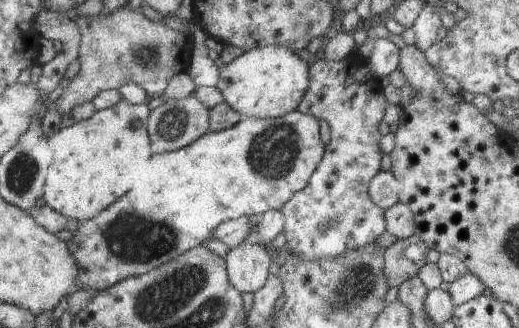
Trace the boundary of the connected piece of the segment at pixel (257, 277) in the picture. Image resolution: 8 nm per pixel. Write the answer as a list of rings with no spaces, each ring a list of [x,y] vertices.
[[[241,244],[230,249],[227,257],[227,272],[230,283],[240,293],[253,294],[266,284],[270,278],[270,253],[261,244]]]

